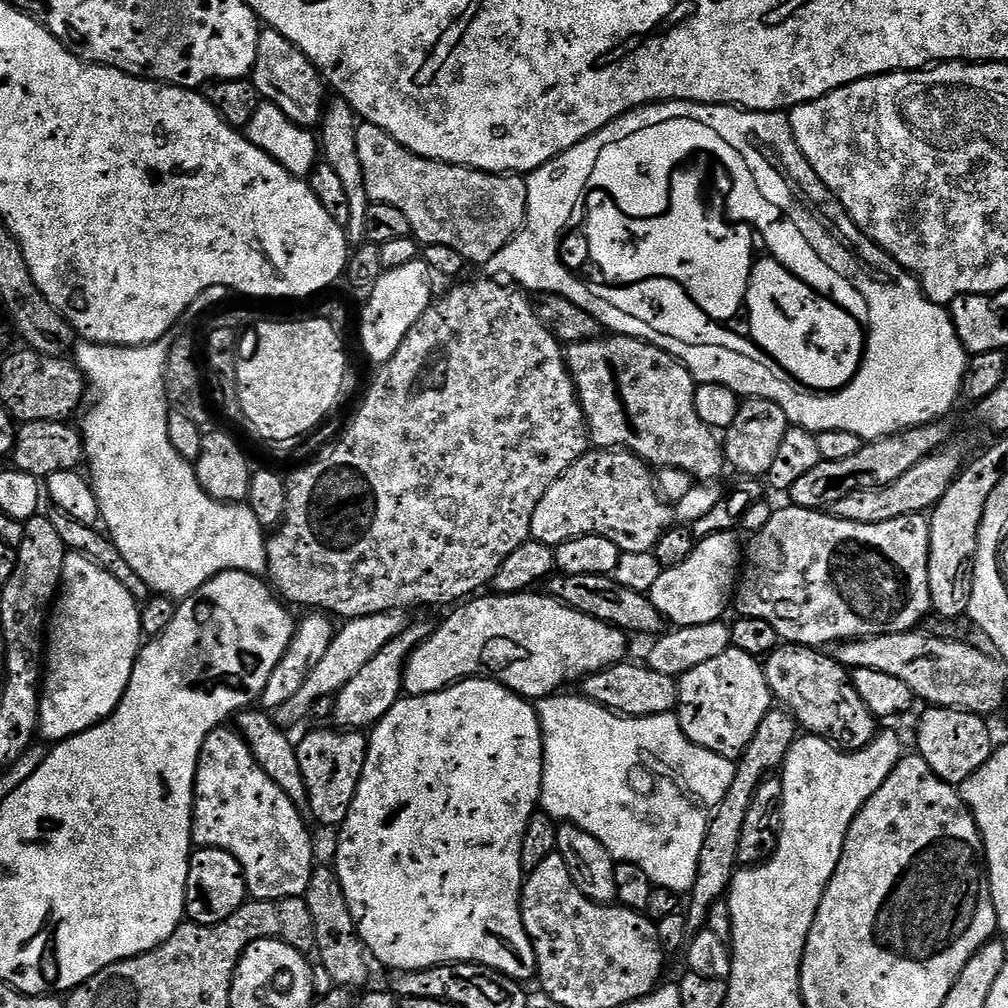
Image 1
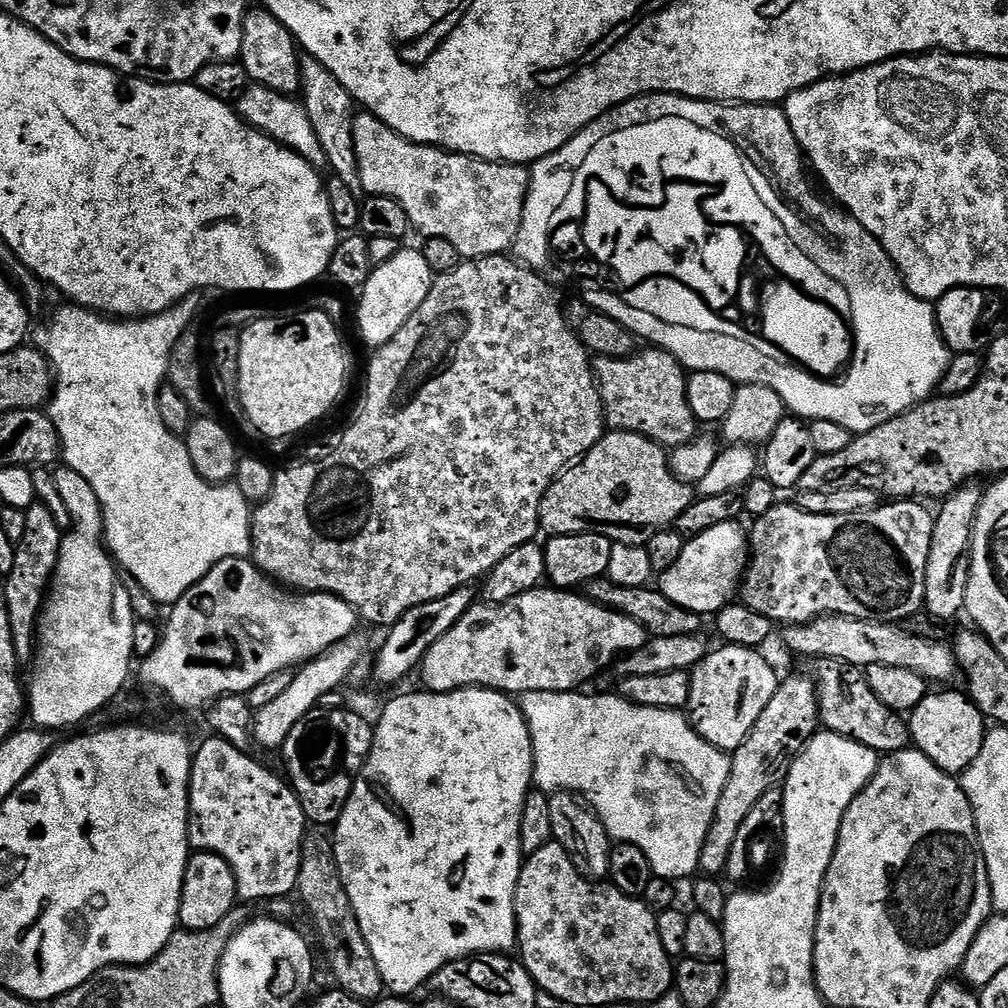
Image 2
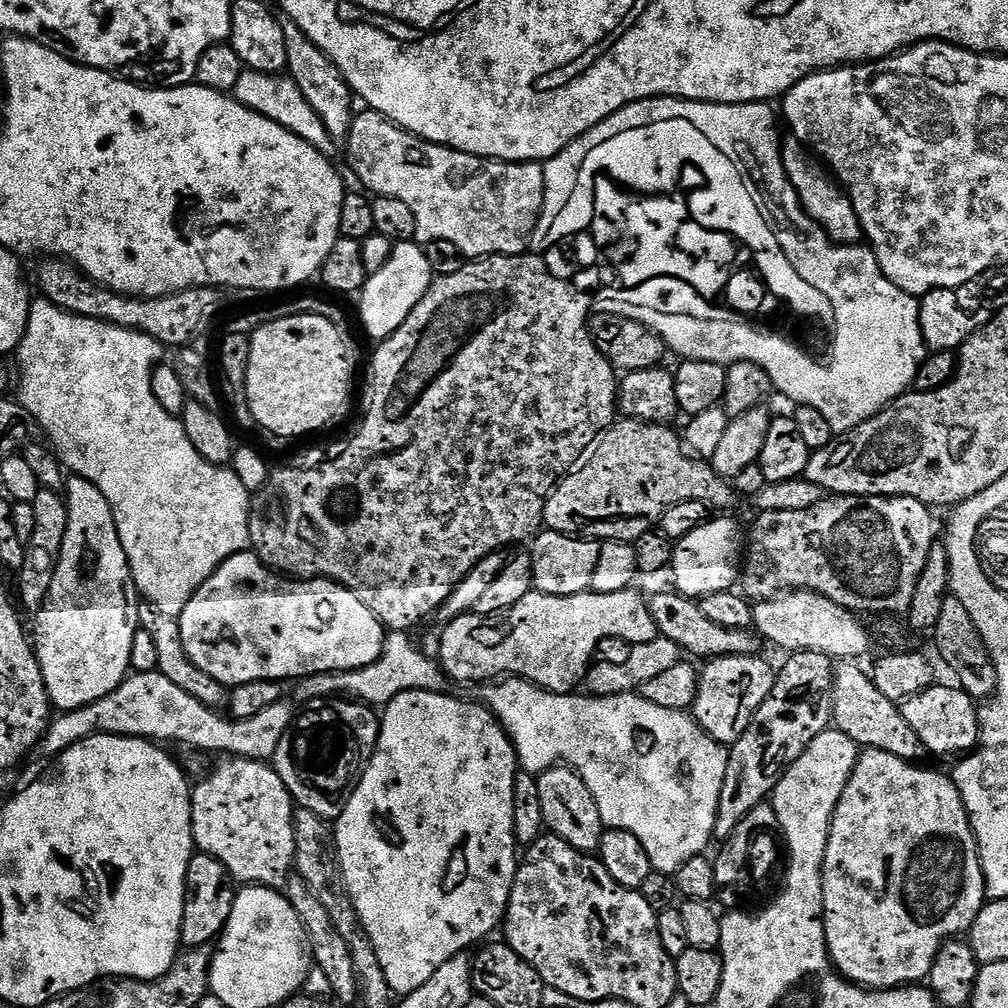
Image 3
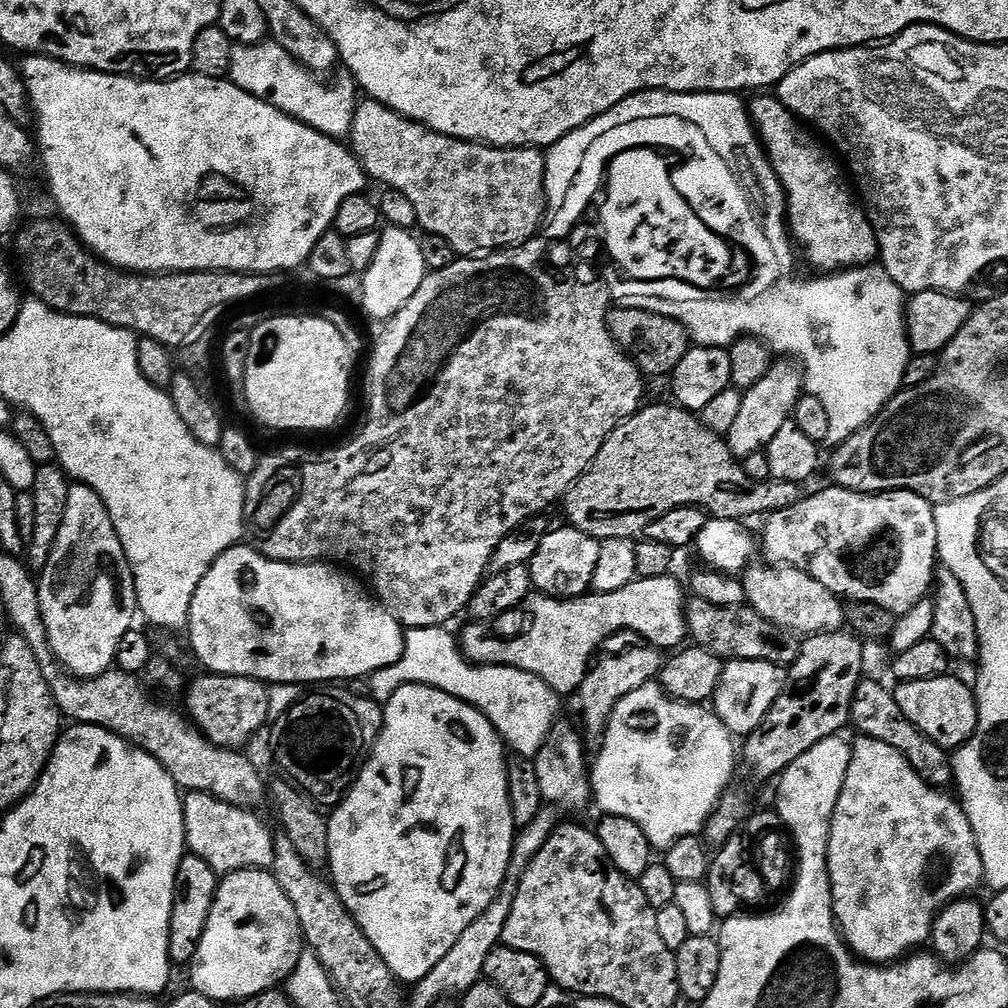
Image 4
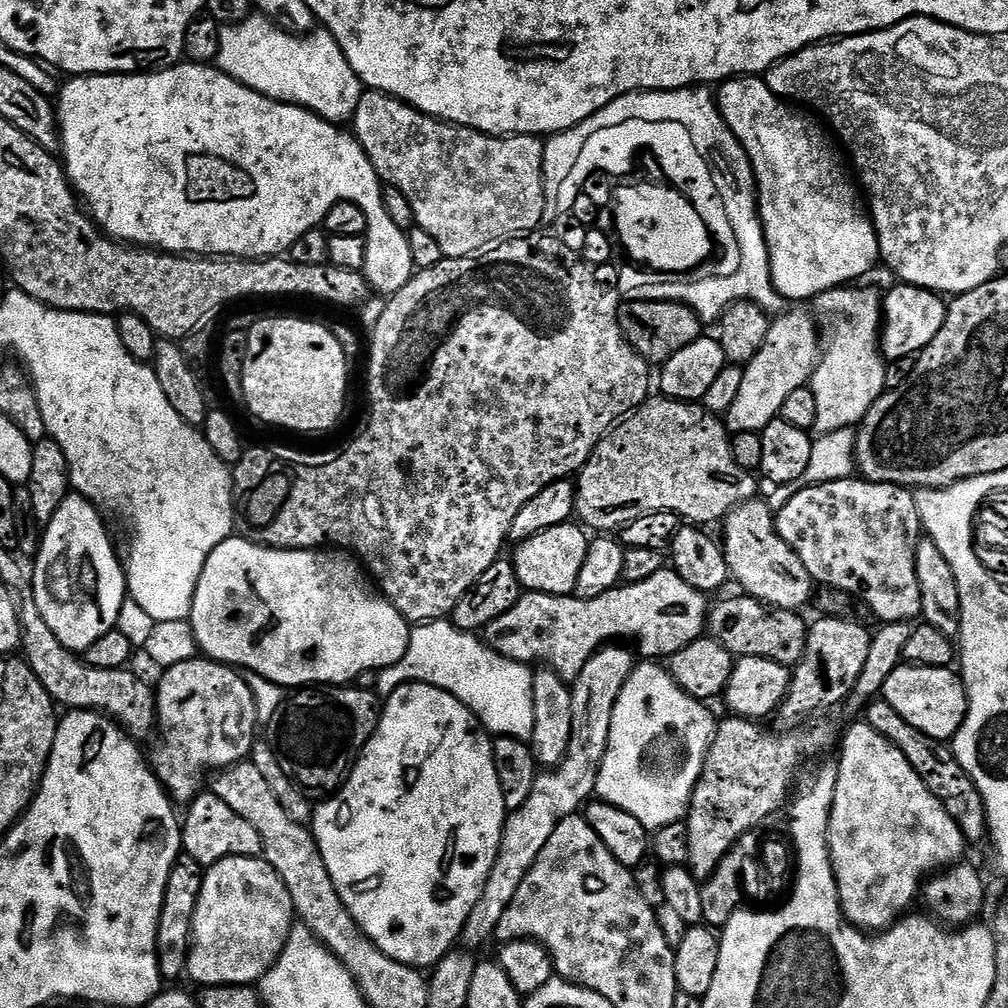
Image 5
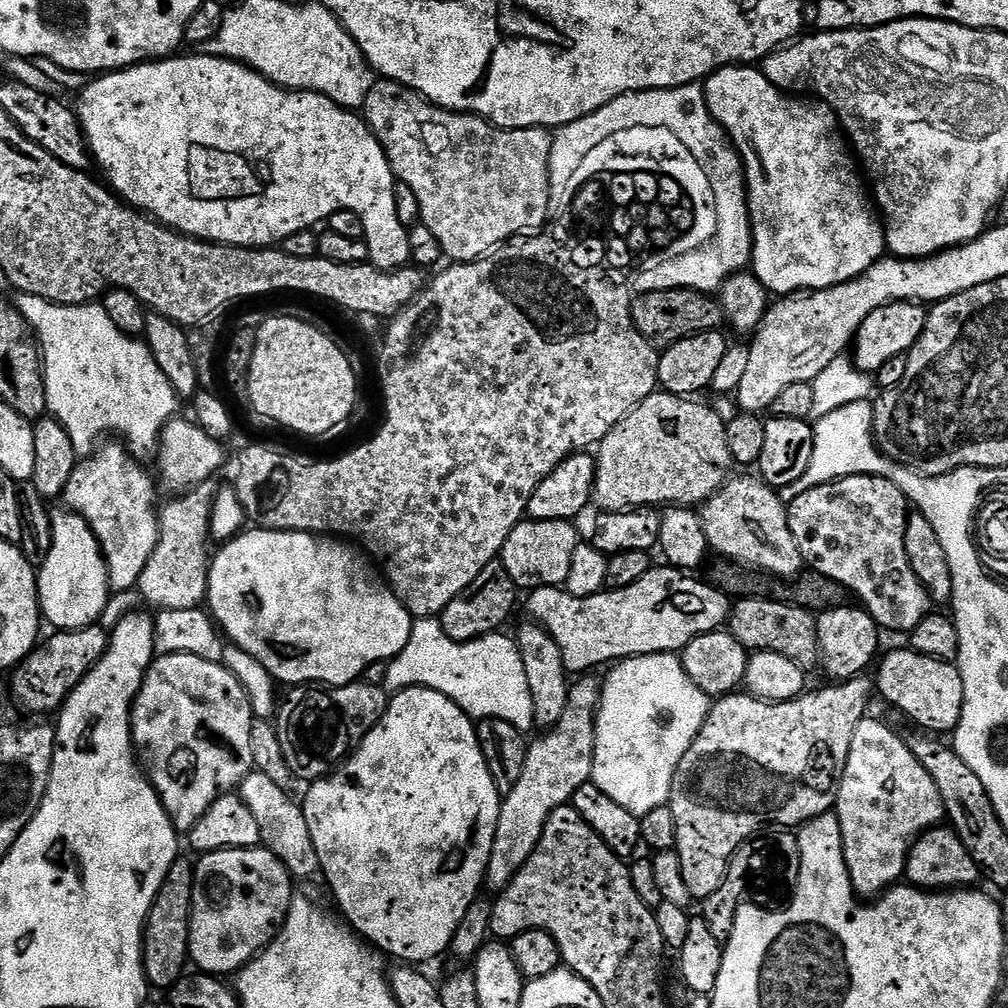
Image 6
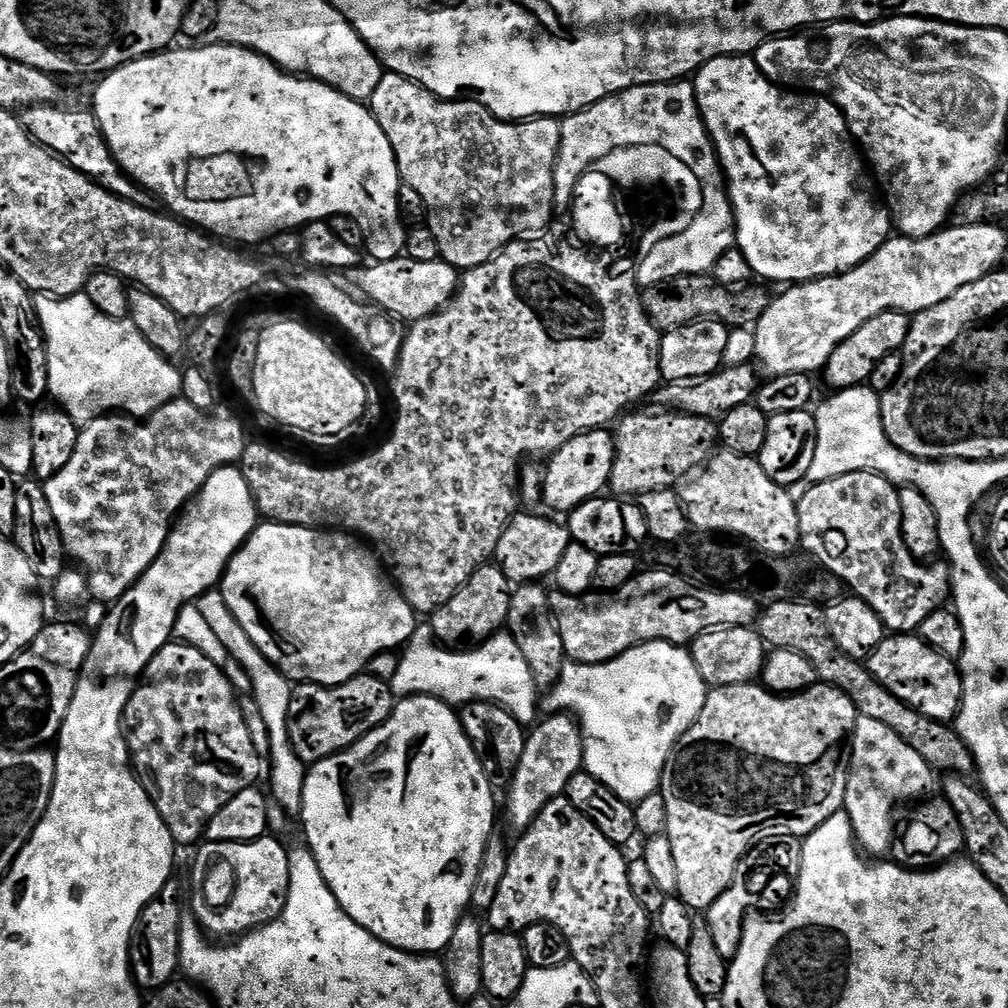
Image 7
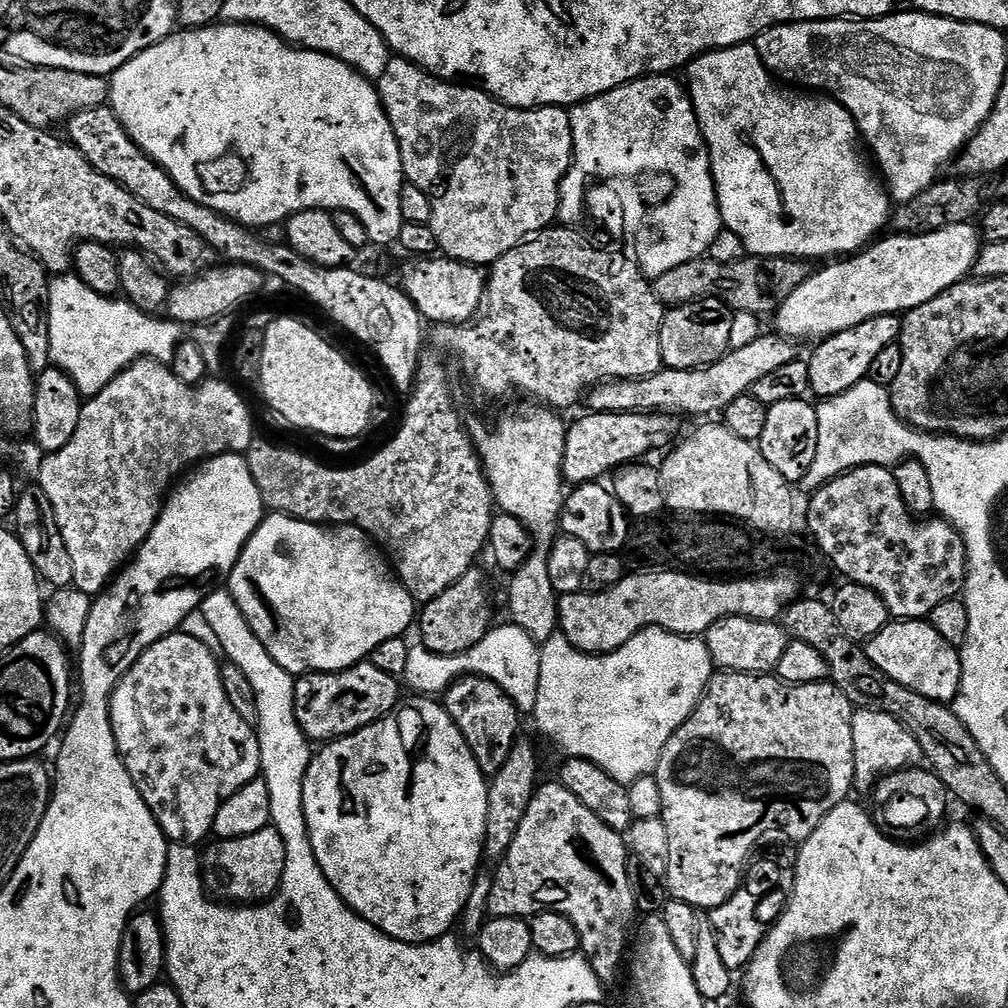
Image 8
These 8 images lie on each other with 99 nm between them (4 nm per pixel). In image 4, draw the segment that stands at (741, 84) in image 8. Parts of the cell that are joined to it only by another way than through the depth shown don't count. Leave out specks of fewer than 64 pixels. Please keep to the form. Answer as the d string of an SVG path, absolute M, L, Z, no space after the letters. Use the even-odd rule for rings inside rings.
M775 95L757 96L760 97L750 104L750 119L768 161L780 179L791 239L804 247L809 266L817 268L817 273L825 274L871 265L877 259L880 247L868 213L850 191L837 157L811 131L805 130L801 121Z

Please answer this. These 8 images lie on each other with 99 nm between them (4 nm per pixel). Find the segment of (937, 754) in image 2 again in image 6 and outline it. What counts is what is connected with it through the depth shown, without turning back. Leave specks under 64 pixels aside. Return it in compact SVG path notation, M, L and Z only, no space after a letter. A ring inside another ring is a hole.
M907 646L886 652L879 657L875 665L875 691L880 691L881 698L886 703L893 704L902 715L909 716L916 724L921 724L925 733L955 733L964 705L964 687L959 667L947 660L926 658L926 654L913 652Z

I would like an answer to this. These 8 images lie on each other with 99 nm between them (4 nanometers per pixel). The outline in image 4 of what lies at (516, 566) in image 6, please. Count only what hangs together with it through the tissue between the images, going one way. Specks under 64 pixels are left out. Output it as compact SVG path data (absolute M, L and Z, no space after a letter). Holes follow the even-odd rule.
M571 526L556 528L535 541L536 549L528 564L532 586L537 593L562 600L575 600L592 587L594 565L598 562L600 541Z

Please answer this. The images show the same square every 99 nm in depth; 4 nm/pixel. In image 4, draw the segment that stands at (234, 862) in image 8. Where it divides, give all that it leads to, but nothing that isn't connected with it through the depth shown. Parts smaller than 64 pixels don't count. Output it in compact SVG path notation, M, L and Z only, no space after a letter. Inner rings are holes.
M247 868L227 873L216 885L216 896L210 906L210 918L206 922L202 942L198 942L198 950L190 965L191 991L217 1002L235 1002L257 996L262 994L262 990L283 985L289 974L296 969L298 958L305 951L306 945L298 914L294 914L290 898L286 898L282 886L278 886L271 871Z

